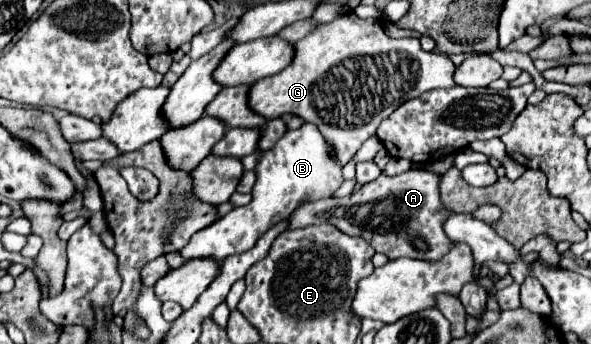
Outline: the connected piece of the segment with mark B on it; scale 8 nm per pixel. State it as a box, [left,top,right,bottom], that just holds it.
[181,124,343,260]

